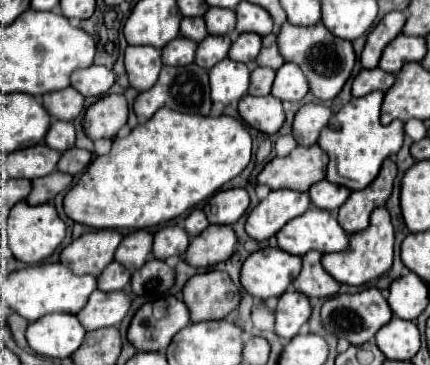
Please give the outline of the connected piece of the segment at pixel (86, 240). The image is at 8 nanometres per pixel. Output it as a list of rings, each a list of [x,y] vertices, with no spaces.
[[[117,230],[85,232],[61,250],[59,260],[77,274],[91,274],[97,278],[105,266],[113,262],[113,254],[121,244],[121,238],[123,234]]]

